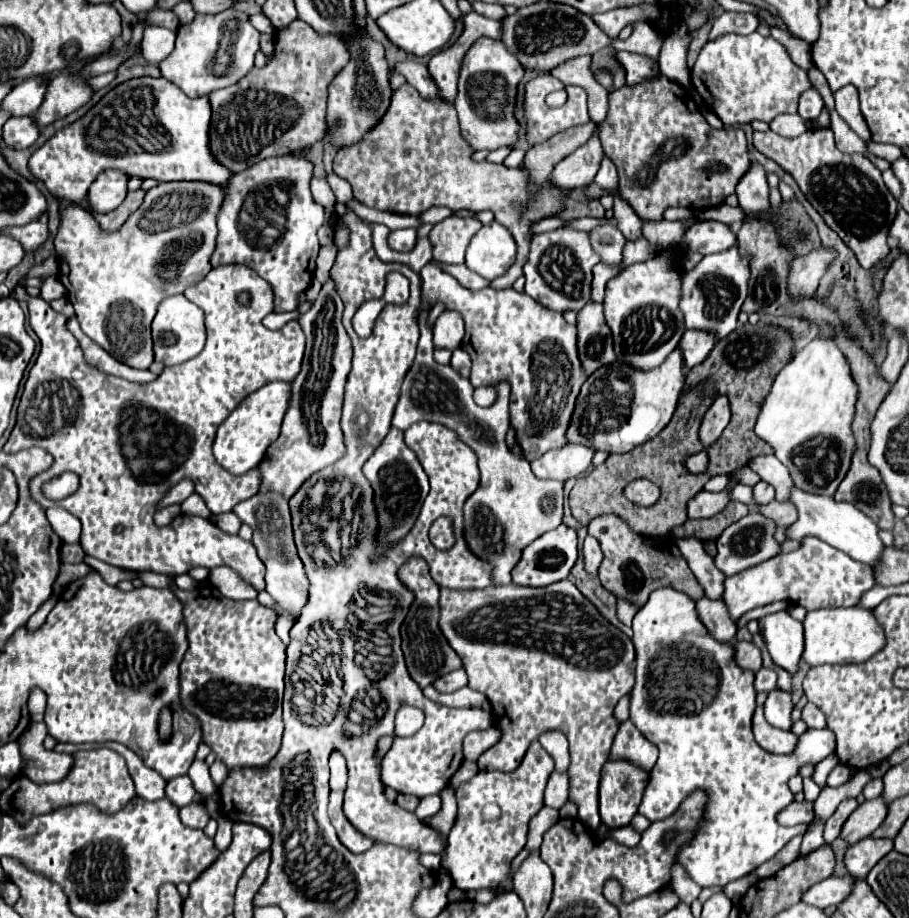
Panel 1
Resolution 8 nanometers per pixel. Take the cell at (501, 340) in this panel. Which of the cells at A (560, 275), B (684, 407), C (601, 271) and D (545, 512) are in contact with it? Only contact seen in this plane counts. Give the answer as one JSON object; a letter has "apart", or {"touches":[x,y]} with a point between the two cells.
{"A":{"touches":[542,303]},"B":"apart","C":"apart","D":{"touches":[509,397]}}

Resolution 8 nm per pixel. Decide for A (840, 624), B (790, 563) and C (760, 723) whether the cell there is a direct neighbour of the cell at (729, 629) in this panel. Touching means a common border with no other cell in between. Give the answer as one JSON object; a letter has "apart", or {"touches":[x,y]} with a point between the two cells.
{"A":"apart","B":{"touches":[727,612]},"C":"apart"}

